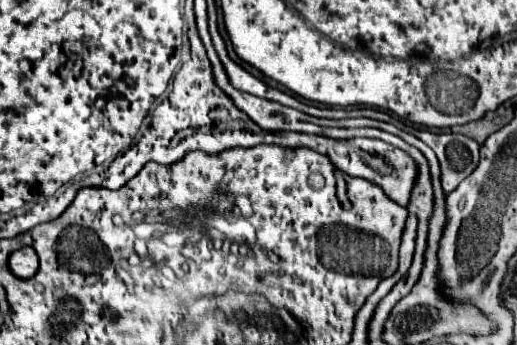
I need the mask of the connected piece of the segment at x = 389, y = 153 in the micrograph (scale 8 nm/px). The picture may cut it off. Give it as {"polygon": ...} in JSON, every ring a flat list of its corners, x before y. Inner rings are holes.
{"polygon":[[356,138,356,140,352,140,352,144,358,148,358,150,362,150,362,152,366,152,366,160,368,160,368,164,372,166,372,168,376,168,376,170,368,170,368,166,364,166,364,158,358,158,360,160,360,164,354,160,352,164,344,164,344,158,332,158,336,164,340,164,340,166,350,166,350,168,360,168,360,170,346,170,346,174,350,174,350,176,358,176,358,178,378,178,378,180,370,180,370,182,374,182,374,184,378,184,386,194,388,194,388,198,390,200,394,200,396,204,400,204,400,206,408,206,408,202,410,202,410,196,412,196,412,190,414,190,414,182,416,182,416,162,414,162,414,158,410,158,410,154,406,154,404,150,398,150,398,148,394,148,394,146,384,146,384,142,382,140,368,140,368,138],[372,156,382,156,384,160,386,160,386,168,384,168,384,162,380,162,380,158,372,158]]}

